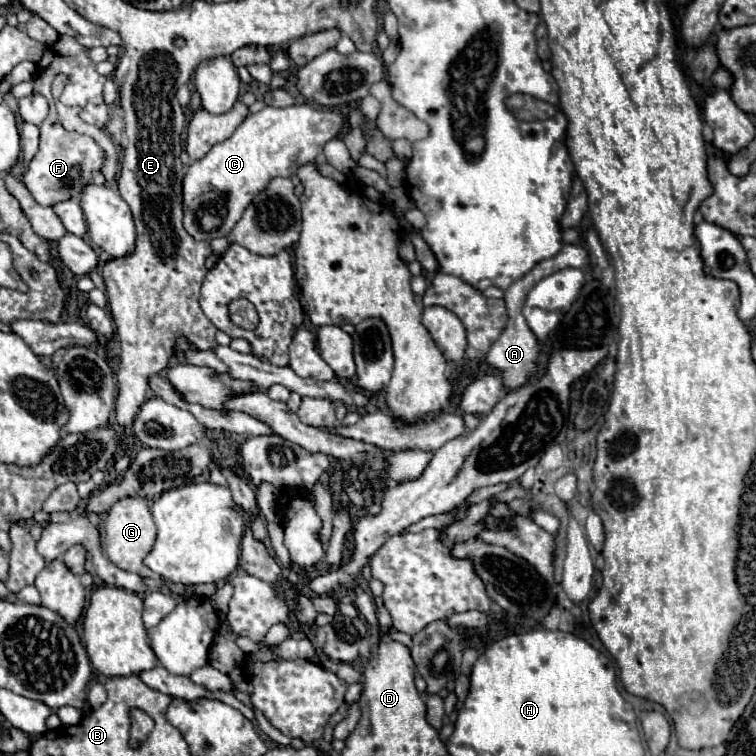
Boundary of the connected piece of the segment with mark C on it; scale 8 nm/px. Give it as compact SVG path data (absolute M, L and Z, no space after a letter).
M301 103L285 109L265 107L249 115L235 133L213 145L211 151L189 165L183 177L183 227L197 241L227 237L253 195L265 189L273 177L293 177L295 171L315 161L327 141L343 129L339 113Z

